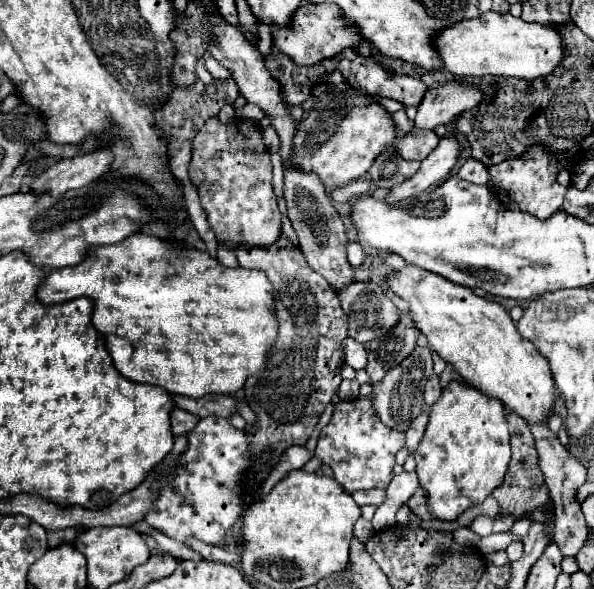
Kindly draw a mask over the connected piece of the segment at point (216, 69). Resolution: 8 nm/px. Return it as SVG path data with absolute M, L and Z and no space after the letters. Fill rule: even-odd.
M215 60L215 62L207 62L205 66L207 66L207 70L211 72L211 76L213 76L215 80L231 80L231 78L233 78L231 72L227 72L227 68L223 68L221 64L217 64L217 60Z

